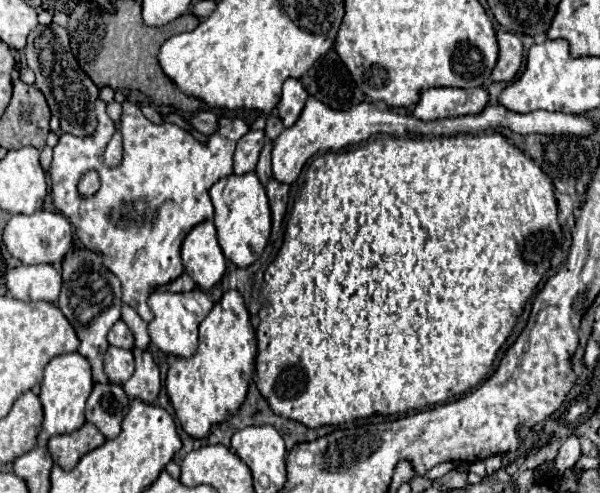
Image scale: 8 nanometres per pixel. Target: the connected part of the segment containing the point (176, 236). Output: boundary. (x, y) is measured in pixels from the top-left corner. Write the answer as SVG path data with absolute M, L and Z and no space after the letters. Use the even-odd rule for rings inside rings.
M96 101L96 113L98 113L98 129L94 137L80 139L72 135L60 135L58 145L54 147L54 159L50 165L50 179L52 179L52 203L54 207L70 219L70 223L76 227L76 235L82 241L82 245L90 247L92 251L98 251L102 255L102 265L112 271L120 283L122 283L122 301L136 309L136 313L150 323L154 319L154 313L148 307L148 297L156 291L156 287L168 285L176 281L182 273L182 259L180 259L180 245L186 237L186 233L202 223L214 217L214 207L210 201L210 187L228 175L232 175L232 157L234 147L240 137L246 135L248 125L242 119L228 119L220 117L220 129L208 137L208 143L202 145L198 139L180 129L174 123L162 123L154 125L150 123L142 111L134 103L122 103L122 141L124 141L124 155L122 163L116 167L104 165L104 149L108 141L114 135L114 123L106 113L106 103ZM96 169L100 173L100 189L92 199L80 199L76 185L80 177Z

